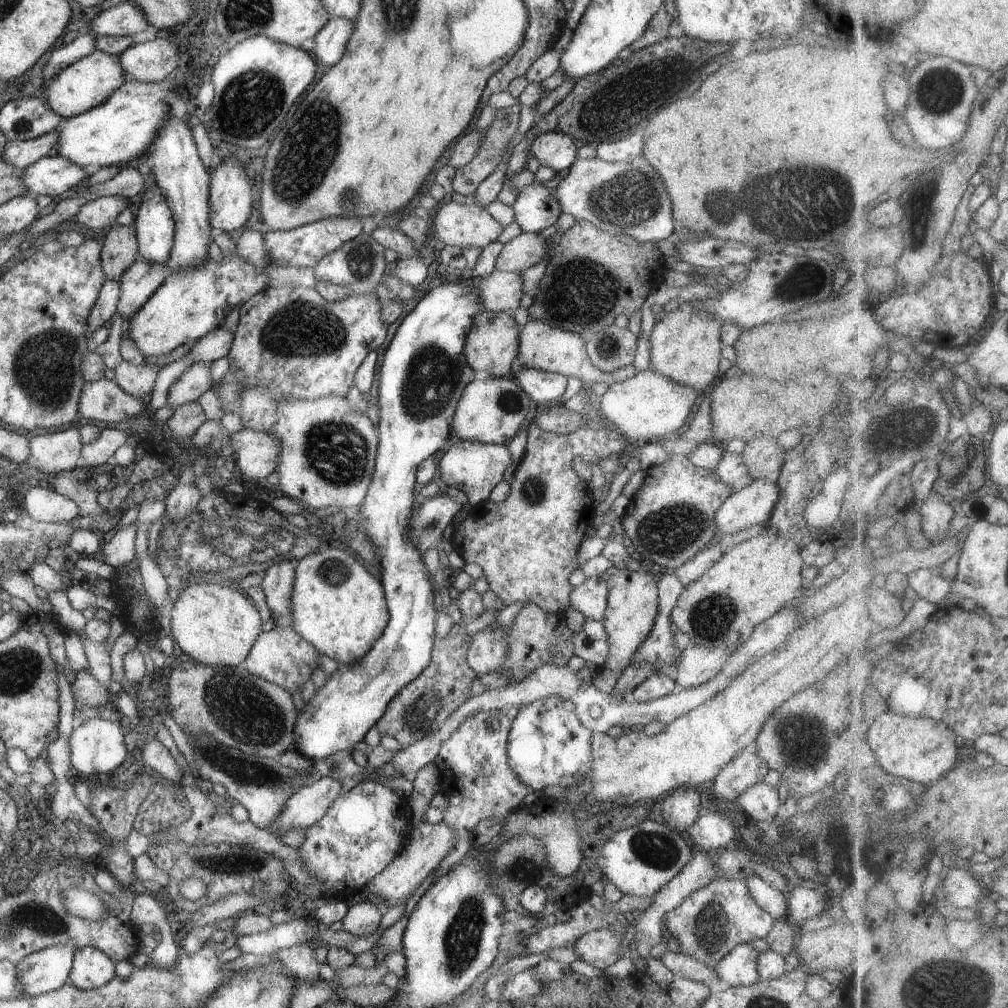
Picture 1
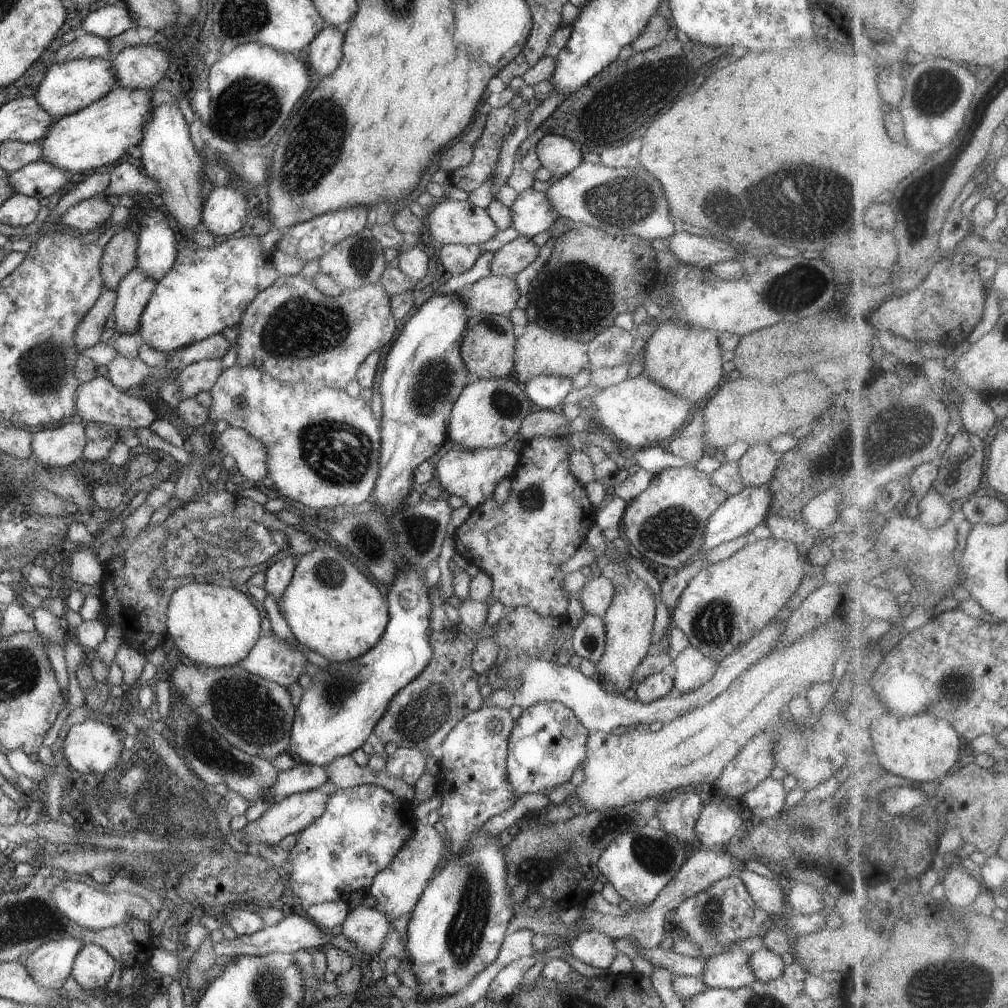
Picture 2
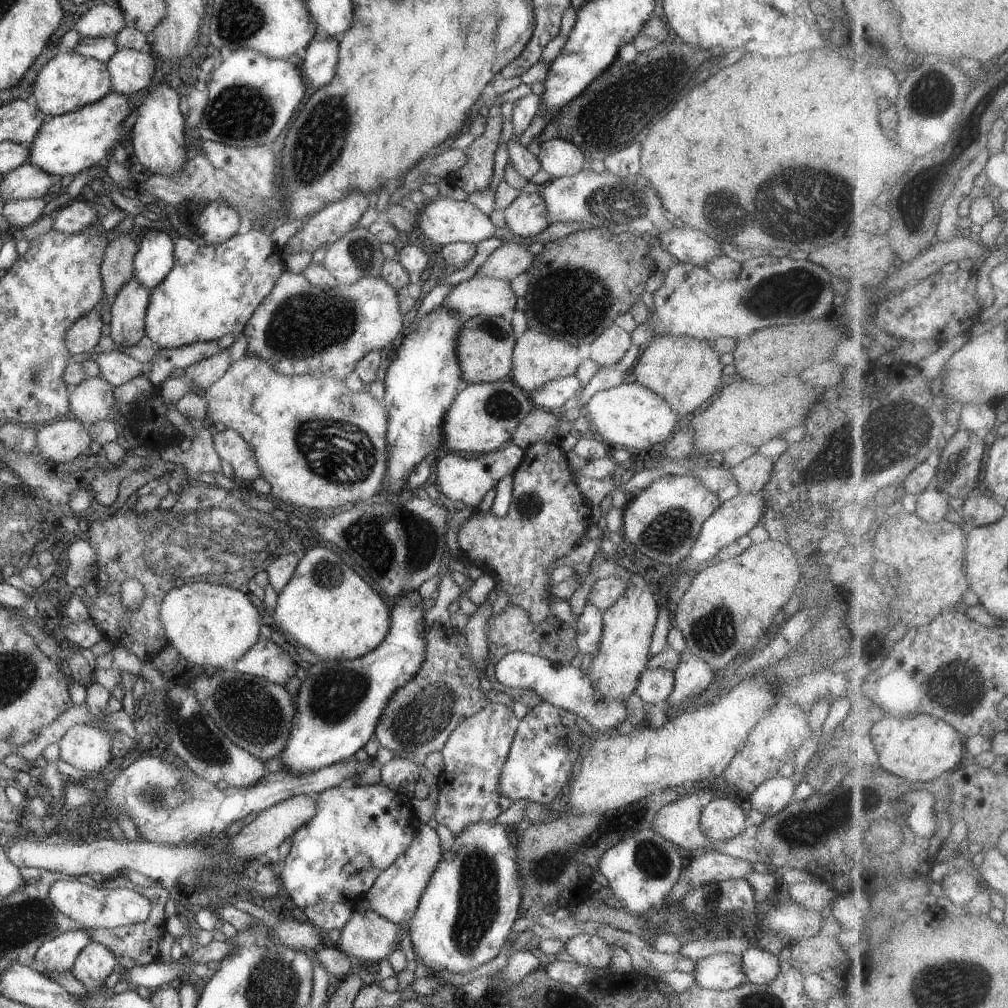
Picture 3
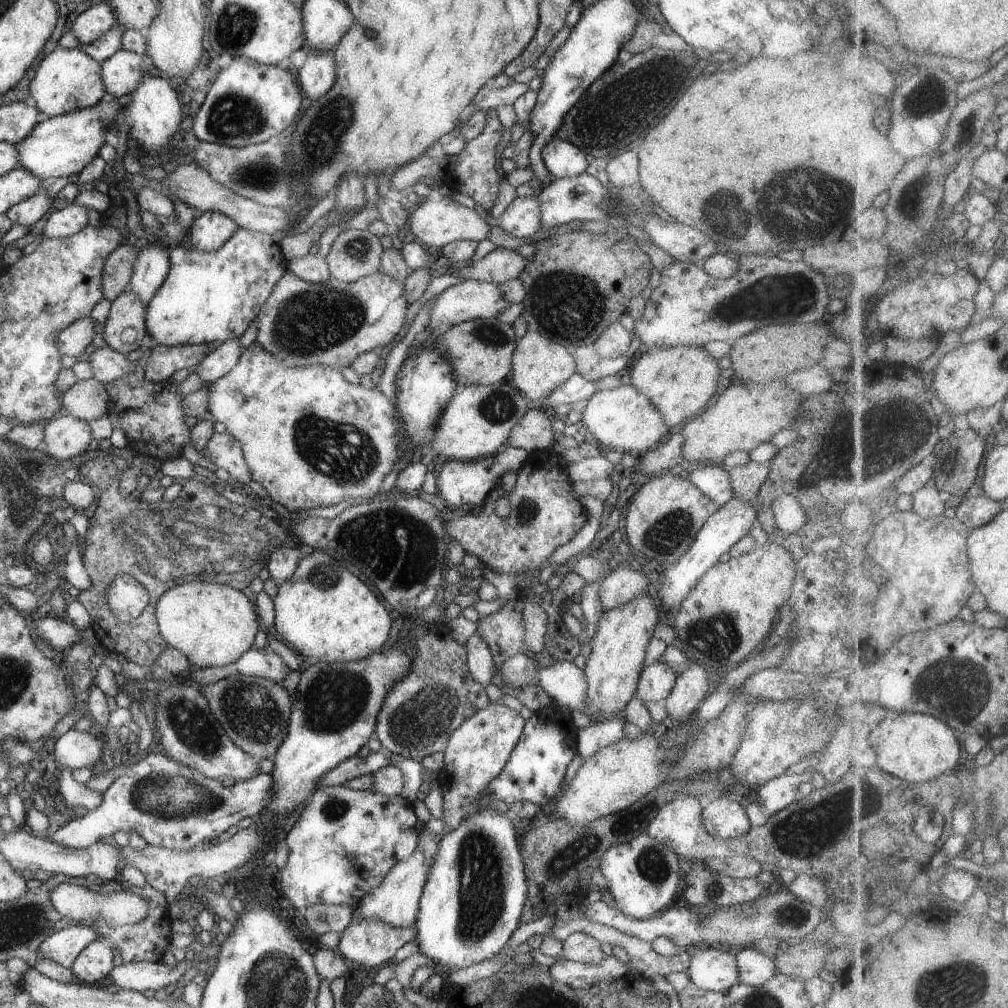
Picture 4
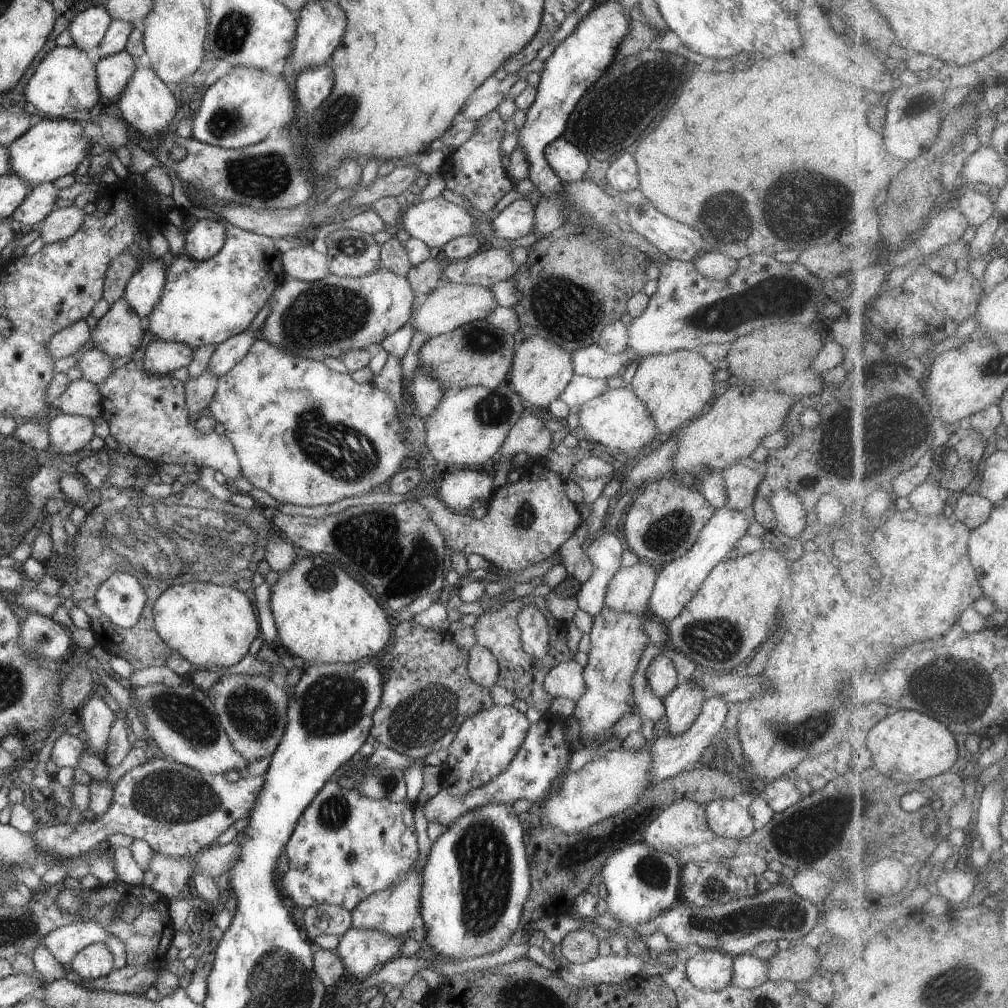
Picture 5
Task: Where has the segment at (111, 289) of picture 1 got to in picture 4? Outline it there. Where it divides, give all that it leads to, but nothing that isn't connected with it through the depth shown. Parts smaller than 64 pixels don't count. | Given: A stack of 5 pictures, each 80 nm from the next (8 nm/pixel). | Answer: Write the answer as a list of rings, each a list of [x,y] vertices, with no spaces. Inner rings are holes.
[[[91,317],[76,320],[56,336],[55,345],[63,357],[77,357],[92,344],[96,334]]]

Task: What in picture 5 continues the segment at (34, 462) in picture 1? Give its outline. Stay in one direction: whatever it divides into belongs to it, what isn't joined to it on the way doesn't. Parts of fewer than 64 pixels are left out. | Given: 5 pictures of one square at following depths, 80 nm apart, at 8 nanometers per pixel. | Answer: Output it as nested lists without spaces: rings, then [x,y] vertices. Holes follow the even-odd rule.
[[[60,412],[49,418],[48,431],[50,449],[66,456],[85,449],[95,436],[92,419]]]

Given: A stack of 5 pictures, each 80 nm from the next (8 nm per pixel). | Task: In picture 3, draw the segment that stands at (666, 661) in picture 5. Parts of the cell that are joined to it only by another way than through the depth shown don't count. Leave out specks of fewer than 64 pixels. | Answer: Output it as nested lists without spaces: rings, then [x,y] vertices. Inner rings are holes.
[[[662,668],[645,669],[636,686],[635,694],[650,705],[666,702],[672,693],[674,674],[670,670]]]

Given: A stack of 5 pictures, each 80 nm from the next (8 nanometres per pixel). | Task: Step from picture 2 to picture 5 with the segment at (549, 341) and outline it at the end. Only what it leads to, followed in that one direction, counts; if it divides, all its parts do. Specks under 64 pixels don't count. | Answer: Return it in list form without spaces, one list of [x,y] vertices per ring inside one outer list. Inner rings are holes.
[[[528,336],[516,348],[507,378],[509,388],[516,392],[524,403],[541,411],[547,411],[554,410],[559,405],[560,394],[566,390],[573,376],[571,352],[540,336]]]

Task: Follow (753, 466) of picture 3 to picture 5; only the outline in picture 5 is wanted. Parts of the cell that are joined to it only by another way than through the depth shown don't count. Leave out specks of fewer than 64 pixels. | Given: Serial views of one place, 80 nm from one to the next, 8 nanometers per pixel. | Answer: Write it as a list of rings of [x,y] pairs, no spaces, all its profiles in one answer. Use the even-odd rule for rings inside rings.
[[[733,464],[721,473],[728,496],[726,506],[738,512],[745,512],[753,506],[758,484],[763,478],[761,471],[752,470],[742,464]]]

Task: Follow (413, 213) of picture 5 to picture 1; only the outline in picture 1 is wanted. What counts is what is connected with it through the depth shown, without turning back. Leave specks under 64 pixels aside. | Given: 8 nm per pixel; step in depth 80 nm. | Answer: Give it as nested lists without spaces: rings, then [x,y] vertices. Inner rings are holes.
[[[448,197],[435,211],[434,230],[436,230],[435,238],[442,240],[446,245],[453,247],[471,246],[483,249],[491,242],[498,240],[498,236],[502,234],[504,228],[480,204],[459,205]]]

